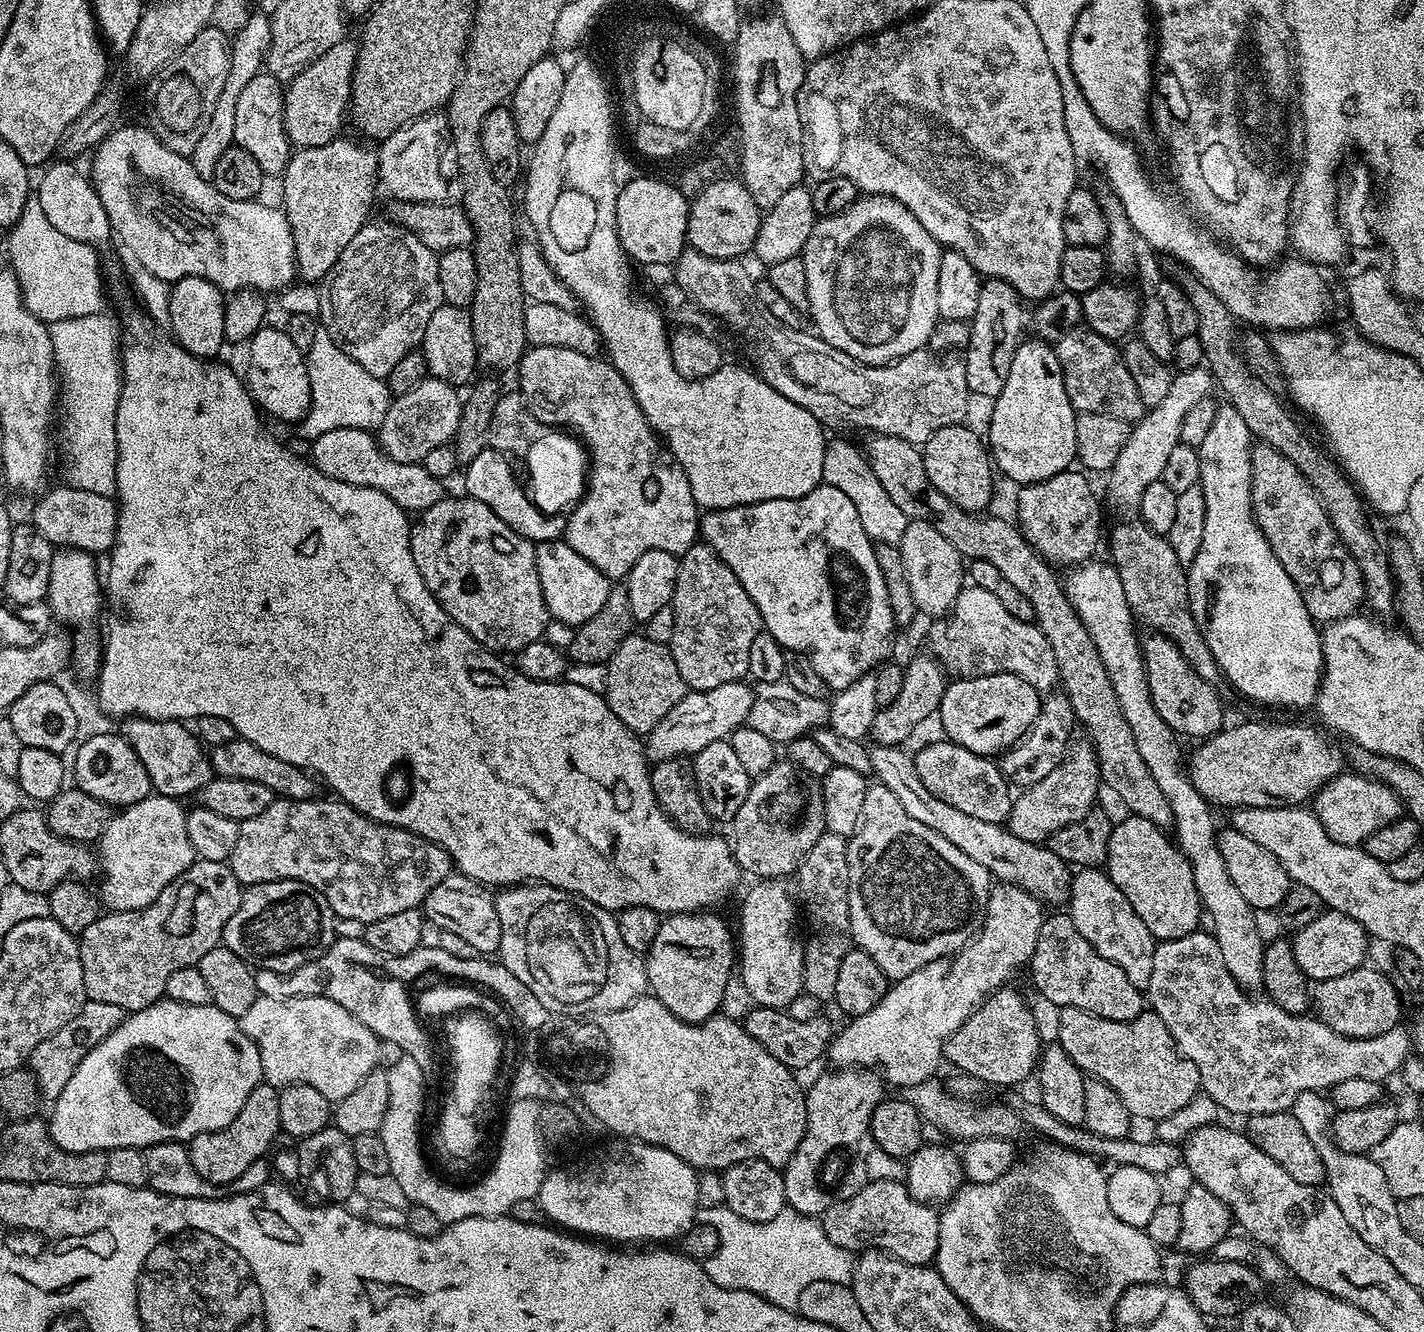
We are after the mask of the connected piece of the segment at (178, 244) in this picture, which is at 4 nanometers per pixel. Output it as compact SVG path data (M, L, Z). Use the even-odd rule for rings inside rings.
M128 124L125 128L113 128L108 137L96 145L92 158L92 187L106 210L115 239L120 239L132 255L131 259L146 266L154 278L169 282L187 276L206 278L225 294L240 288L256 288L271 294L289 287L297 279L294 236L283 211L279 207L259 204L256 198L231 201L223 197L209 177L194 170L189 157L174 154L174 150L167 148L147 127L135 128Z

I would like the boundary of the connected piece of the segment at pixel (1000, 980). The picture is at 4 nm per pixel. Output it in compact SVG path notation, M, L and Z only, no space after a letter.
M997 883L988 895L984 923L974 939L951 959L935 960L922 970L914 970L914 974L906 974L889 987L874 1010L851 1017L848 1025L832 1037L833 1065L837 1069L878 1070L889 1085L897 1084L900 1090L933 1079L944 1060L944 1043L950 1034L984 999L1005 987L1011 981L1008 979L1031 961L1045 915L1041 901L1025 888Z

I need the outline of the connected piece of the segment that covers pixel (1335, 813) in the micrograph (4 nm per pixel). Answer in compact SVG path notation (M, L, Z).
M1341 774L1322 786L1320 793L1314 797L1314 811L1318 822L1322 822L1326 834L1330 834L1334 842L1360 846L1366 838L1370 838L1370 834L1374 834L1374 830L1382 830L1382 826L1390 826L1390 822L1401 819L1402 805L1390 786L1359 774Z

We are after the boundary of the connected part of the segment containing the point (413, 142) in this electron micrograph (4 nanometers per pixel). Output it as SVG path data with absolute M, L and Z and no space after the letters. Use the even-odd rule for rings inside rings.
M429 114L411 120L379 145L379 183L396 200L409 200L423 204L438 204L449 199L448 180L444 177L444 156L440 147L445 147L448 122L443 115Z

